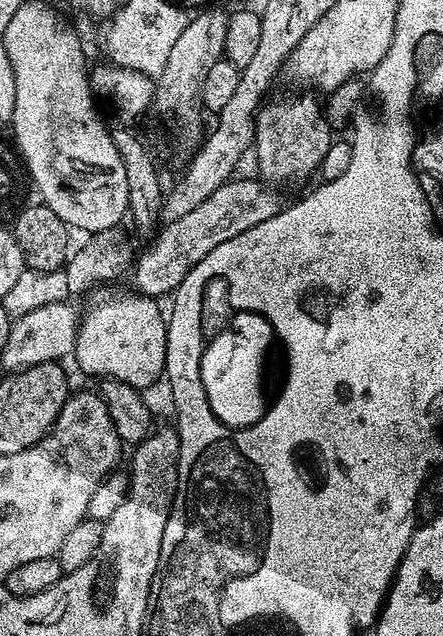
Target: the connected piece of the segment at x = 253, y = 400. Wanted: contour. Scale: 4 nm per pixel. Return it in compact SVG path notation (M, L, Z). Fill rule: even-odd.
M241 315L235 317L235 321L229 321L225 329L215 337L213 347L207 353L203 353L205 360L201 376L211 413L217 414L221 421L227 423L247 423L253 421L257 415L261 415L261 411L269 405L273 397L273 379L277 379L277 371L279 371L279 359L275 357L276 342L275 329L269 326L268 321L263 321L263 317Z

